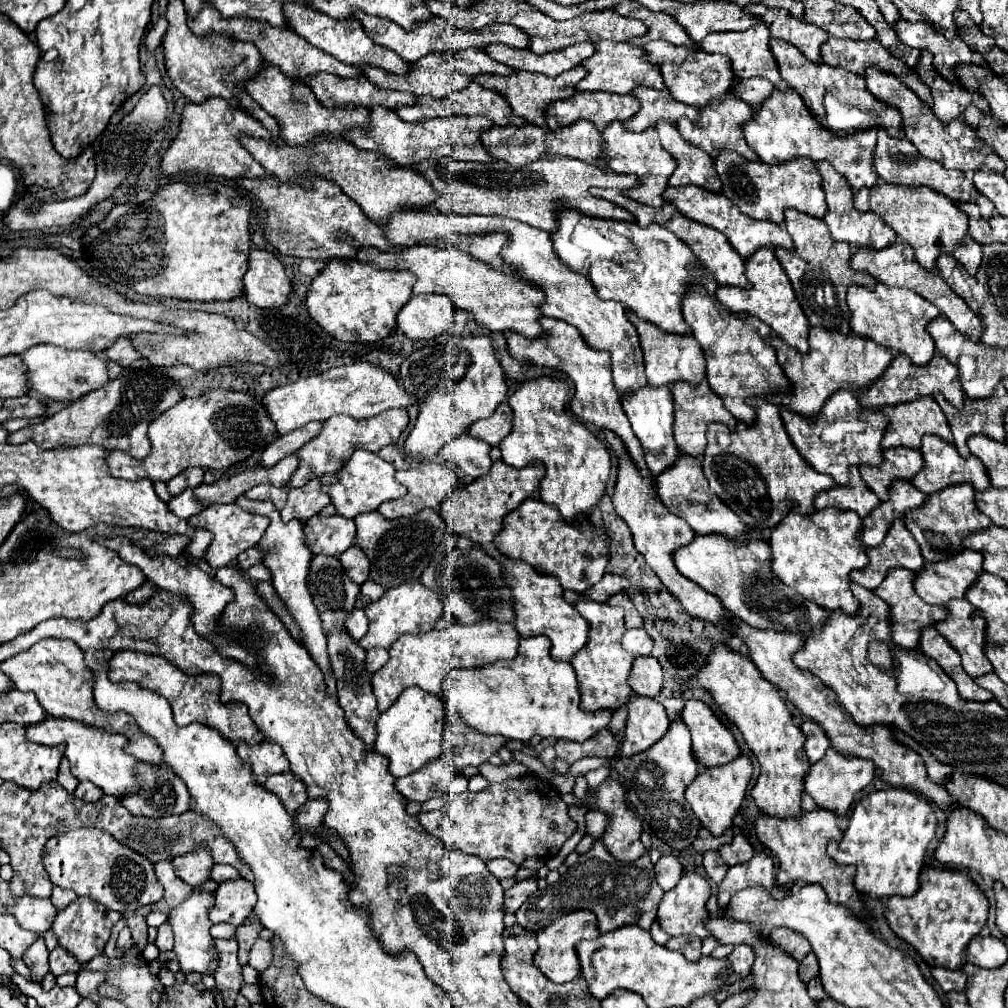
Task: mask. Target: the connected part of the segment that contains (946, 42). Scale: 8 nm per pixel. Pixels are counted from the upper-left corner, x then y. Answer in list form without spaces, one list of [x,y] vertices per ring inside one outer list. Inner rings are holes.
[[[899,21],[897,25],[895,25],[895,29],[897,29],[897,35],[899,35],[899,39],[905,43],[905,45],[909,45],[909,47],[915,47],[915,49],[927,49],[931,55],[933,55],[933,67],[935,67],[935,71],[939,73],[939,75],[943,75],[945,79],[955,79],[955,83],[959,81],[957,79],[957,75],[955,75],[955,67],[957,65],[963,65],[963,63],[971,63],[971,65],[983,65],[983,67],[987,67],[985,63],[983,63],[983,55],[981,53],[977,53],[977,51],[971,51],[969,47],[967,47],[967,43],[965,41],[961,41],[959,37],[953,37],[953,39],[947,39],[945,35],[941,35],[939,31],[935,31],[935,27],[931,27],[931,23],[923,23],[923,21],[919,21],[919,23],[907,23],[907,21]]]

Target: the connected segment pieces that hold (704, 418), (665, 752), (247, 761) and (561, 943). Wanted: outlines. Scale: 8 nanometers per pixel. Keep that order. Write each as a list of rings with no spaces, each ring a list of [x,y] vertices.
[[[703,381],[699,387],[691,387],[689,383],[675,383],[673,385],[673,407],[675,407],[675,441],[679,447],[693,457],[703,459],[703,451],[707,447],[707,429],[715,421],[723,421],[729,429],[737,429],[737,419],[723,407],[723,401],[719,395],[715,395],[707,381]]]
[[[681,717],[671,721],[667,735],[659,739],[659,743],[651,745],[639,755],[631,755],[629,759],[615,759],[613,767],[623,777],[627,801],[631,803],[639,819],[645,821],[647,827],[673,849],[689,847],[697,837],[701,823],[699,819],[695,819],[695,813],[685,799],[685,787],[699,773],[699,763],[695,761],[695,755],[691,751],[691,735],[687,727],[683,727]]]
[[[239,743],[237,751],[239,751],[243,765],[251,767],[253,779],[259,785],[263,785],[267,781],[267,777],[273,775],[273,773],[289,771],[289,763],[283,757],[281,747],[275,745],[275,743],[259,743],[259,745],[253,745],[253,747]]]
[[[573,911],[571,915],[563,915],[563,919],[555,919],[551,925],[543,927],[537,933],[537,943],[539,951],[535,955],[535,965],[555,983],[567,983],[573,981],[581,971],[579,971],[579,957],[575,955],[575,947],[583,939],[597,939],[599,929],[597,929],[597,919],[591,915],[591,911]]]

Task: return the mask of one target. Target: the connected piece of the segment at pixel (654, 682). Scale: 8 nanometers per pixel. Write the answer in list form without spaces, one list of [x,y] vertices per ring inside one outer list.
[[[645,655],[633,661],[629,685],[637,695],[655,697],[661,691],[661,683],[663,683],[663,669],[655,657]]]

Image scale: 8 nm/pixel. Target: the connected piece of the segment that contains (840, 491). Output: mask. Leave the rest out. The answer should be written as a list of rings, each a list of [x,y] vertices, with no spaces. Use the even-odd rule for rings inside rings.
[[[851,467],[851,481],[845,487],[833,487],[831,491],[823,491],[815,499],[815,509],[841,509],[855,511],[859,517],[867,517],[881,501],[875,499],[875,493],[863,483],[857,467]]]

